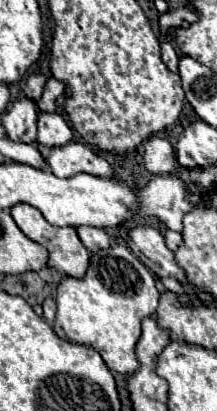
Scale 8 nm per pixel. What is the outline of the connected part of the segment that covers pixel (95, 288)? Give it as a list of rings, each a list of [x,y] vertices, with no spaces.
[[[118,244],[92,254],[84,278],[66,276],[58,284],[54,332],[62,340],[94,348],[110,370],[134,374],[140,366],[136,358],[136,342],[142,334],[140,322],[156,312],[158,300],[160,294],[156,290],[154,274],[130,252],[128,246]]]

